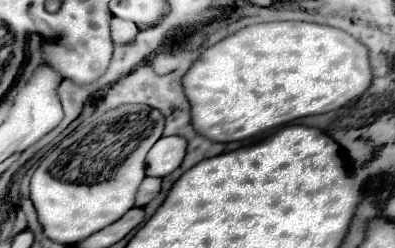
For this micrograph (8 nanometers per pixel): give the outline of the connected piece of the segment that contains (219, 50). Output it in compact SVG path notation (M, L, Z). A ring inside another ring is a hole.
M282 21L250 25L208 47L184 75L184 91L192 105L192 123L210 141L246 141L280 129L294 119L340 109L370 87L368 49L348 33L316 23Z

